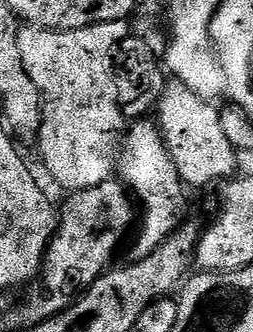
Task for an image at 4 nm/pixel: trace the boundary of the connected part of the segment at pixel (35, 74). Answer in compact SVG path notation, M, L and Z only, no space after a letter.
M119 19L116 22L96 23L94 26L86 26L82 30L70 31L45 31L41 28L31 25L21 26L18 33L18 49L22 52L22 65L26 65L26 73L30 73L30 81L34 81L34 85L38 85L40 90L40 98L44 104L44 120L42 121L42 129L38 140L38 148L40 147L40 155L44 158L44 167L52 174L52 179L60 187L65 187L65 192L71 193L81 191L82 189L90 189L94 185L102 185L102 181L113 178L118 171L118 160L122 155L122 140L126 135L126 118L120 107L119 95L117 89L116 75L114 65L110 63L110 57L117 50L117 47L123 42L126 36L125 20Z

